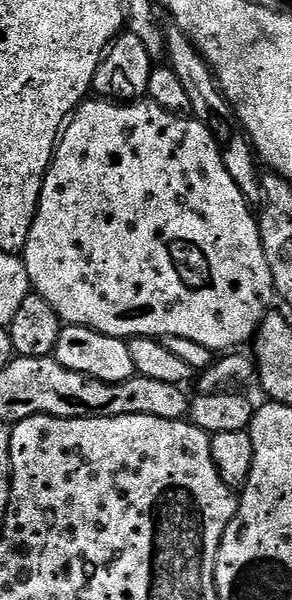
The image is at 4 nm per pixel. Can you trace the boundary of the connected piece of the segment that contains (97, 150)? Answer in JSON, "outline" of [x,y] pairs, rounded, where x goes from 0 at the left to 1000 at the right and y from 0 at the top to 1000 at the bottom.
{"outline":[[[298,163],[267,175],[253,192],[212,215],[171,282],[151,297],[151,310],[130,332],[130,355],[96,390],[82,438],[113,485],[147,493],[229,542],[271,540],[342,557],[421,563],[647,563],[654,570],[685,570],[685,577],[712,577],[736,590],[812,582],[801,580],[812,573],[829,573],[839,567],[842,572],[866,568],[884,542],[911,528],[911,522],[928,518],[935,507],[925,505],[942,505],[945,500],[932,450],[918,443],[918,430],[904,430],[884,363],[873,348],[856,348],[856,340],[860,335],[829,322],[822,310],[795,303],[795,290],[767,287],[760,248],[685,200],[651,193],[596,193],[510,163],[469,170]]]}

